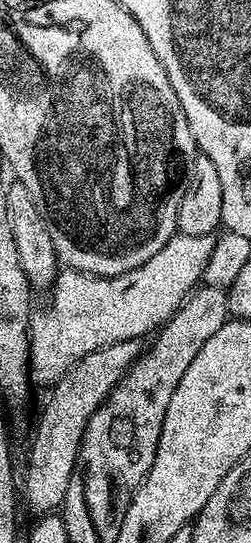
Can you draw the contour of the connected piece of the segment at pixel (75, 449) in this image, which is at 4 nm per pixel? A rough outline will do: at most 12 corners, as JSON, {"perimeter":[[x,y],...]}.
{"perimeter":[[121,340],[50,387],[21,474],[32,515],[62,507],[89,416],[139,359]]}

